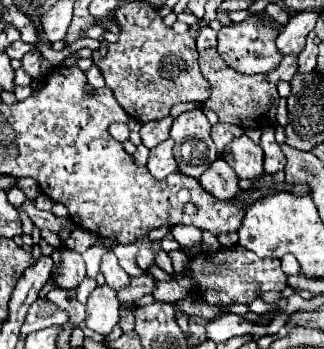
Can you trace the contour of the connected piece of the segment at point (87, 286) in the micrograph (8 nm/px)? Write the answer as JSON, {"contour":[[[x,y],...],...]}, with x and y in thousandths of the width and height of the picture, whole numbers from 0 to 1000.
{"contour":[[[272,791],[253,805],[238,834],[238,860],[250,868],[265,868],[281,837],[299,822],[299,808],[290,799],[275,797]]]}

